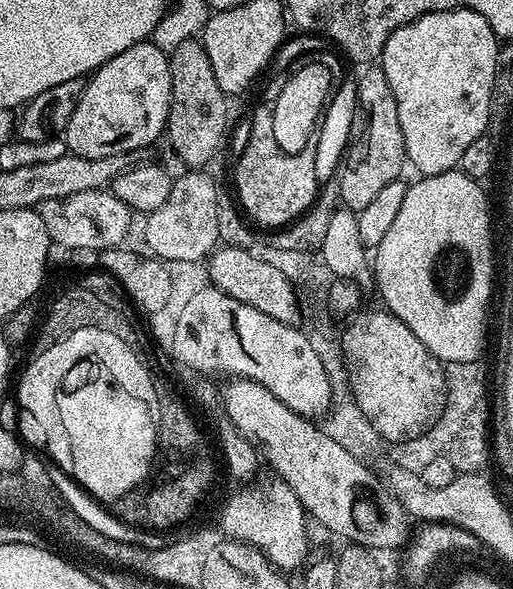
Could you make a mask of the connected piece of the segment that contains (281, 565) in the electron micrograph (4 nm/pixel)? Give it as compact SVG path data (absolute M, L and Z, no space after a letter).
M275 475L269 478L269 481L262 481L258 485L242 490L241 493L234 494L220 513L218 529L228 539L243 541L244 544L259 549L264 554L264 558L276 569L289 571L288 569L298 568L299 570L309 560L310 518L305 513L302 503L298 503L298 495L290 491L290 487L283 479Z

